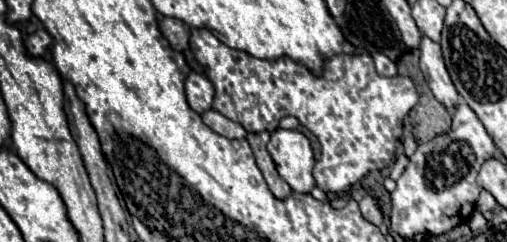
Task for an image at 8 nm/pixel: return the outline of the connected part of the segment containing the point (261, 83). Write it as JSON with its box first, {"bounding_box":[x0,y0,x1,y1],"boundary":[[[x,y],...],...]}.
{"bounding_box":[190,28,418,192],"boundary":[[[192,28],[190,30],[190,50],[198,64],[204,68],[208,80],[214,86],[212,110],[224,114],[226,118],[240,122],[248,132],[276,130],[278,122],[286,116],[296,116],[304,128],[308,128],[322,144],[322,156],[314,166],[316,186],[324,192],[346,192],[352,184],[362,180],[372,170],[384,170],[392,164],[396,144],[402,138],[402,120],[408,116],[410,108],[418,102],[414,82],[406,76],[384,78],[374,70],[374,62],[368,54],[362,56],[334,56],[326,60],[324,74],[314,76],[308,68],[282,56],[280,60],[256,60],[246,52],[232,50],[222,44],[210,30]]]}

